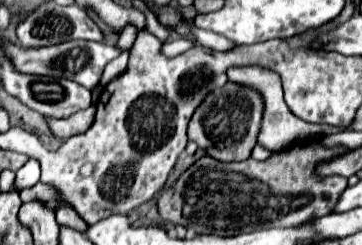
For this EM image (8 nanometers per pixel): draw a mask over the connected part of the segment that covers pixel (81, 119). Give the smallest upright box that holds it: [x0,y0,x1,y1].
[46,107,96,139]

